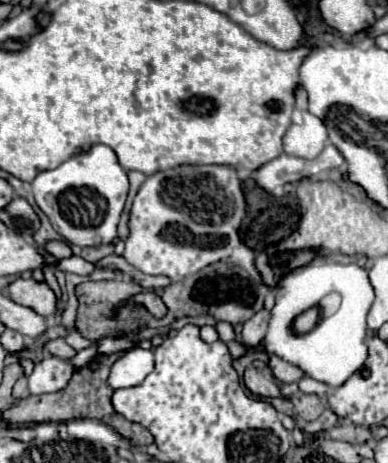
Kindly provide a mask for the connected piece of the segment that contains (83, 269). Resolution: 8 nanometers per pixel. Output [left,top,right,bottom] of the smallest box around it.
[53,255,93,275]

